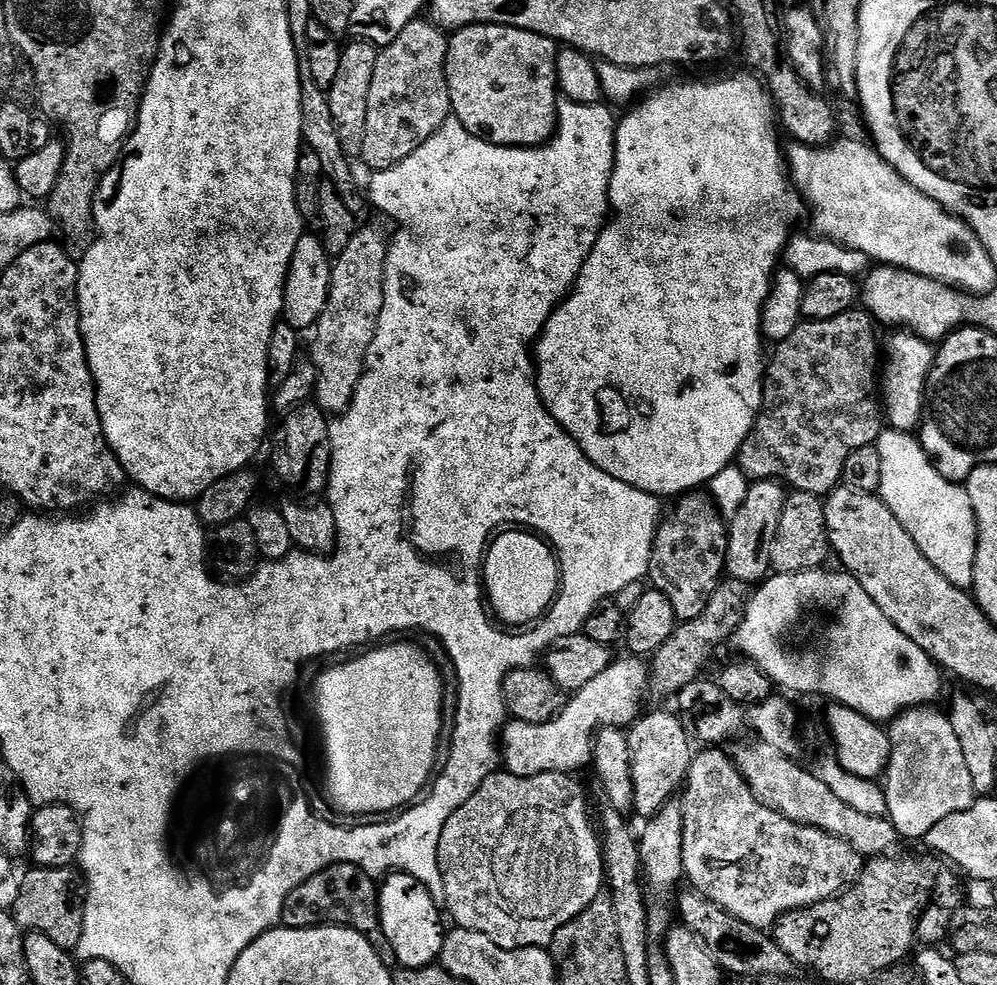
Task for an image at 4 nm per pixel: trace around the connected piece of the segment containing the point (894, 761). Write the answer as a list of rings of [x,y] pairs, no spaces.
[[[921,706],[911,710],[905,710],[891,721],[890,727],[887,729],[890,738],[890,762],[888,763],[888,771],[882,780],[882,790],[886,794],[886,806],[888,807],[886,816],[891,820],[897,837],[908,840],[923,841],[926,834],[930,834],[930,830],[934,830],[934,826],[938,826],[938,822],[942,822],[942,818],[950,818],[950,814],[958,814],[966,810],[971,804],[975,804],[978,797],[974,790],[974,784],[970,782],[970,769],[966,767],[966,761],[962,755],[962,745],[958,742],[958,734],[954,734],[954,726],[950,726],[947,715],[943,711],[939,712],[936,706]]]

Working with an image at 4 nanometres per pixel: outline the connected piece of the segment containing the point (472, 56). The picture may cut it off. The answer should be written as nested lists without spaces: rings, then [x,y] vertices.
[[[475,24],[459,28],[451,33],[446,54],[446,82],[450,86],[450,102],[452,103],[452,116],[462,122],[462,126],[470,134],[488,144],[497,144],[503,148],[539,148],[541,144],[548,143],[556,135],[556,113],[558,111],[558,89],[556,87],[556,41],[539,36],[526,30],[518,30],[514,26],[498,26],[497,24]]]

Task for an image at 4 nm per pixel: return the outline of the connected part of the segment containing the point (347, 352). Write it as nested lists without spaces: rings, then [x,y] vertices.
[[[357,227],[350,246],[335,257],[330,294],[322,318],[318,318],[312,336],[310,359],[316,367],[314,403],[326,414],[343,414],[354,398],[354,390],[364,373],[364,363],[384,305],[384,271],[389,241],[376,228]]]

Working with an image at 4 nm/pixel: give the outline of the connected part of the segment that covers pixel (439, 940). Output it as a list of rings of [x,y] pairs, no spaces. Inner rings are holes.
[[[393,872],[379,885],[378,895],[380,931],[384,933],[384,943],[394,950],[397,965],[400,968],[433,967],[440,959],[446,928],[440,925],[441,909],[430,890],[410,874]]]

